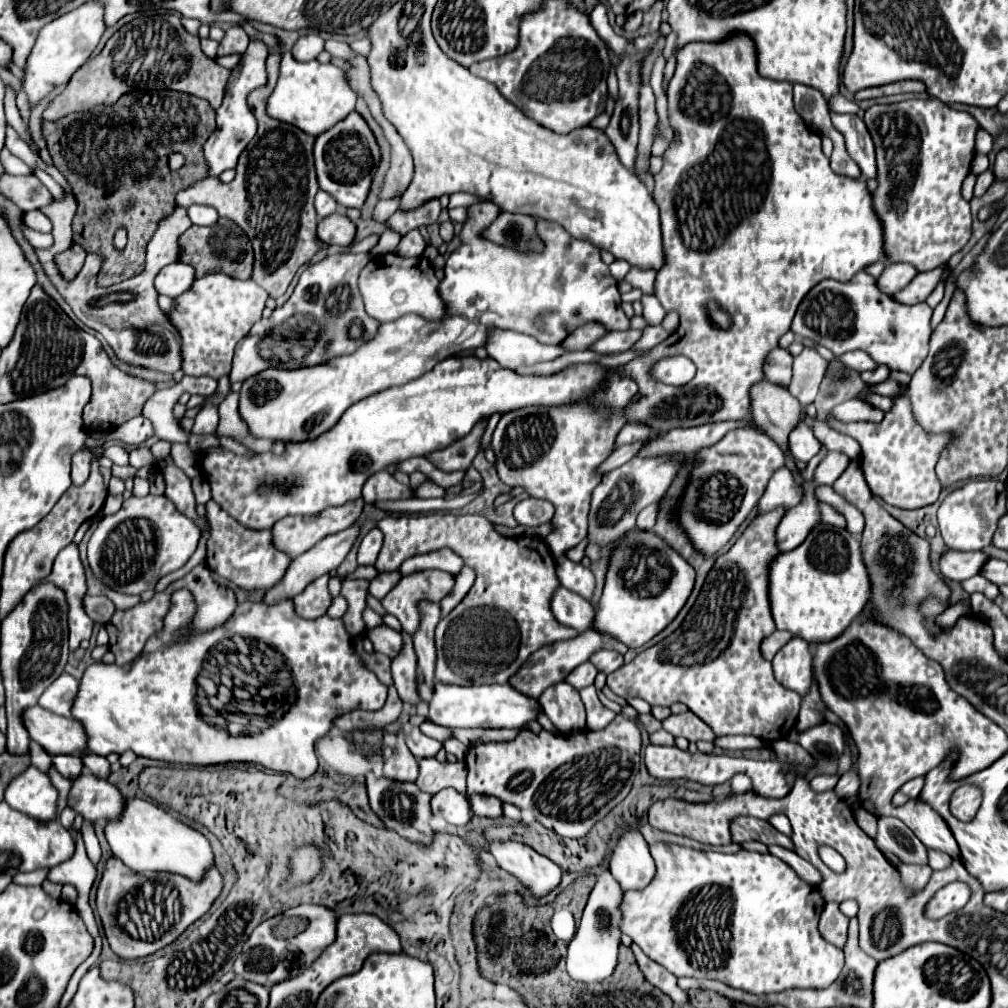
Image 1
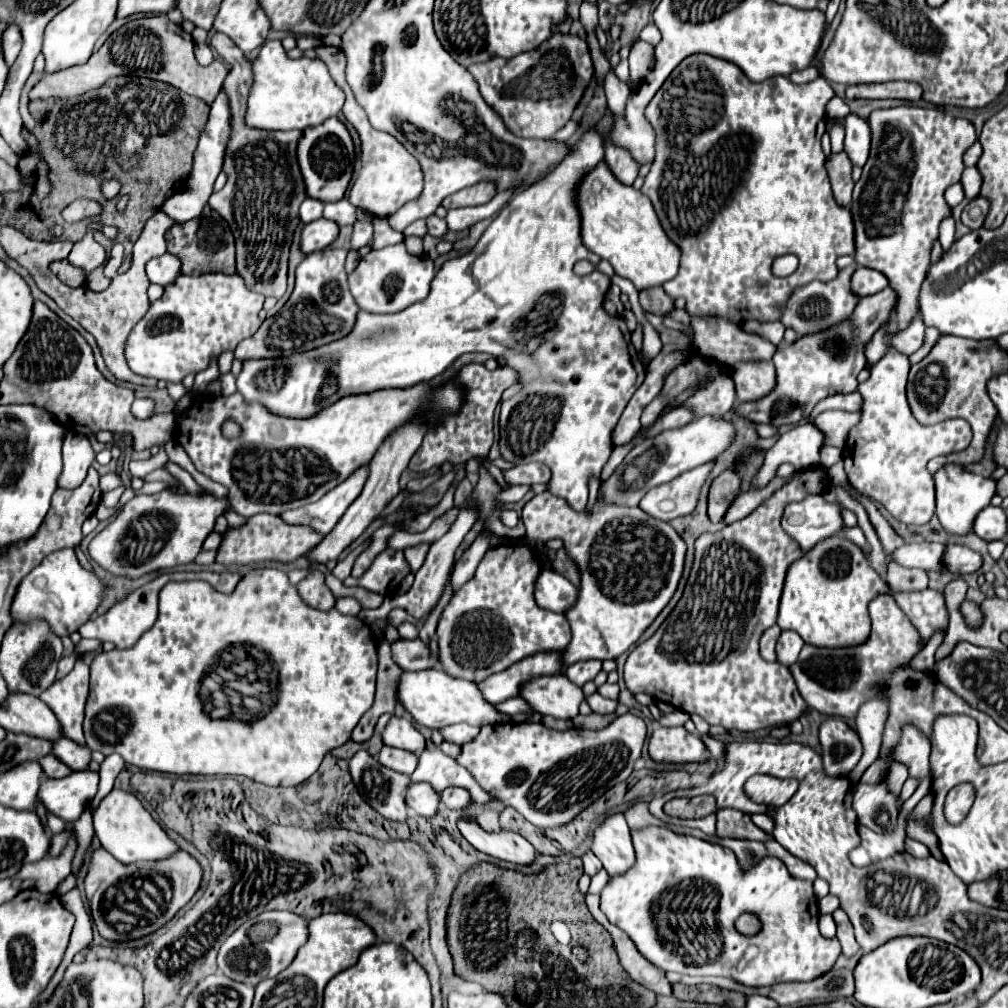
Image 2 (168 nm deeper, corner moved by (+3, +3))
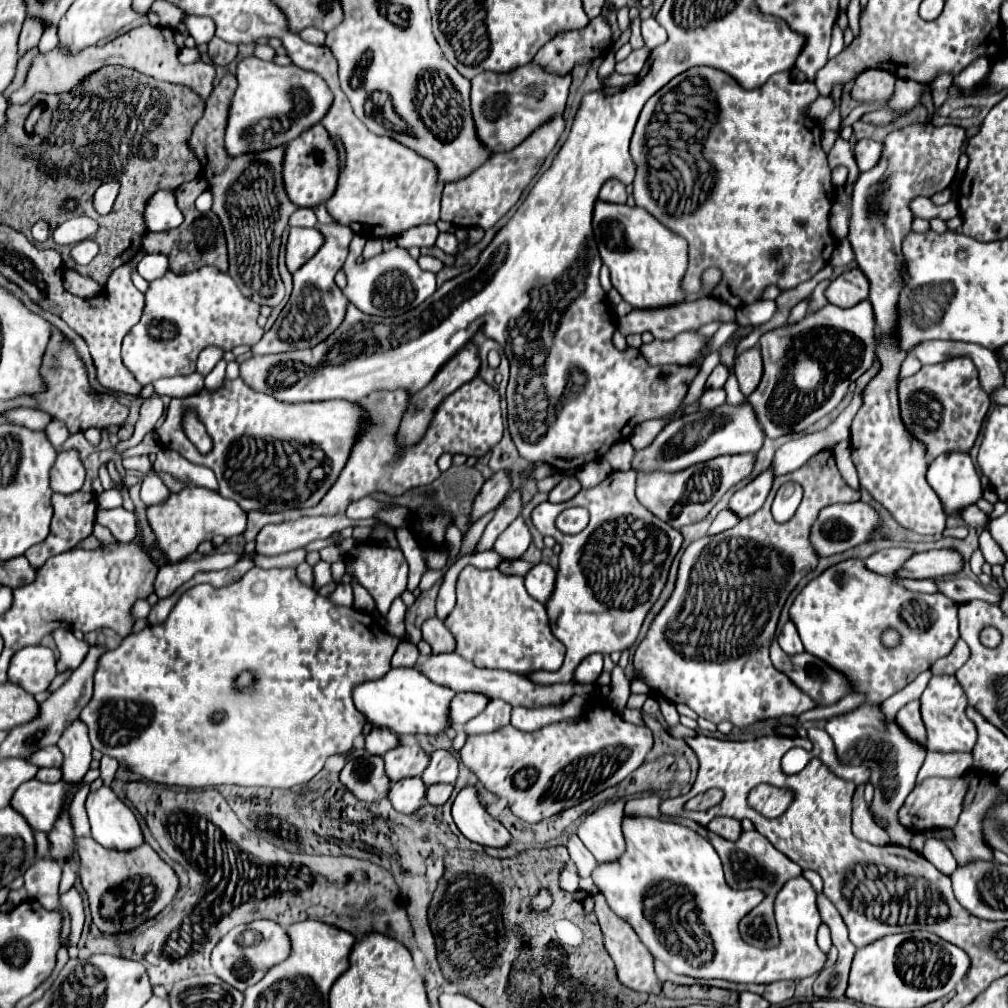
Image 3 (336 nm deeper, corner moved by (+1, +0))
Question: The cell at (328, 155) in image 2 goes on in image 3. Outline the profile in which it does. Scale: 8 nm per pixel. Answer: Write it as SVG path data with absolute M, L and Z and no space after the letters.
M321 123L313 125L311 129L303 131L297 139L293 139L287 145L285 151L285 163L283 163L283 179L285 189L289 193L289 199L297 207L315 207L325 203L333 197L333 191L337 189L337 175L339 175L339 151L329 139L329 133L325 133L325 127Z

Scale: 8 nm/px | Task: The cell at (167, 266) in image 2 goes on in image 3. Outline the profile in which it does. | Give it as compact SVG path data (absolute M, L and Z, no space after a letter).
M159 253L145 255L145 259L141 259L141 263L137 265L137 271L147 281L159 279L161 275L165 275L165 271L169 271L169 259L165 259L165 255Z

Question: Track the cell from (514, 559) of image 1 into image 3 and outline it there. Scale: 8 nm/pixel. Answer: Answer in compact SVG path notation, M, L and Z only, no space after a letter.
M465 567L465 571L461 571L457 581L457 605L445 619L445 627L455 637L455 653L471 661L475 667L505 669L529 675L541 669L557 671L565 657L565 645L553 635L545 607L527 593L525 579L521 575L505 575L499 569L481 571L477 567Z

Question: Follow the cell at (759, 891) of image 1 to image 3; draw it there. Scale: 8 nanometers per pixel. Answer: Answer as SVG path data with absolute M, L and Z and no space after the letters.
M625 817L623 835L627 841L627 849L623 857L615 863L599 865L591 877L599 887L599 891L605 895L611 911L619 915L619 919L625 919L639 935L641 943L645 943L653 959L665 963L673 973L689 975L697 979L725 979L735 983L765 985L783 979L791 979L791 981L805 979L817 975L823 969L827 961L827 953L823 953L815 941L817 927L821 921L817 911L817 893L813 891L811 883L803 875L789 879L777 893L775 921L777 921L781 943L773 949L757 949L757 947L749 947L739 937L737 923L747 915L747 911L757 907L765 895L761 889L731 889L723 877L721 859L705 837L697 835L695 831L683 825L665 823L647 817Z

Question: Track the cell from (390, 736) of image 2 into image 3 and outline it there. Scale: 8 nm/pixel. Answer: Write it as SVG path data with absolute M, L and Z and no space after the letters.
M373 727L371 733L365 737L365 749L371 755L385 755L387 751L399 745L399 737L393 735L393 731L389 731L387 727Z

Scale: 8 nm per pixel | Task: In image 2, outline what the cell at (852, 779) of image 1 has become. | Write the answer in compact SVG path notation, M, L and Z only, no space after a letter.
M875 696L859 708L859 712L855 716L855 726L861 736L861 742L863 742L863 756L861 756L859 764L855 766L855 770L849 774L853 784L857 784L855 780L859 780L861 774L877 760L887 716L889 716L889 704L883 696Z

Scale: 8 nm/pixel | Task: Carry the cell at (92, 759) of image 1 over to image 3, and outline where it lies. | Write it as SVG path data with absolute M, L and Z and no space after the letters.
M45 747L37 753L33 753L33 757L29 757L29 761L37 767L61 767L63 755L61 755L59 747Z

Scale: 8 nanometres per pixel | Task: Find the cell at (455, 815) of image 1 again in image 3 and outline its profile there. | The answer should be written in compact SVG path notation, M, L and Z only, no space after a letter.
M411 777L411 779L395 781L387 797L397 811L405 815L413 815L413 811L421 809L421 803L425 801L425 791L427 791L427 785L423 783L423 779Z

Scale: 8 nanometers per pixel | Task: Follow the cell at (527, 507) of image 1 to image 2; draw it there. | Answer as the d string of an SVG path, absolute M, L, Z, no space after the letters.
M543 492L525 504L523 524L527 528L527 538L535 538L535 540L561 538L567 556L575 562L581 574L577 600L571 608L565 610L565 618L571 626L571 642L563 652L563 670L579 660L589 660L589 658L607 660L607 658L621 656L631 644L637 642L643 630L657 618L657 614L665 608L665 604L671 600L673 592L677 590L683 572L685 542L673 526L669 526L663 520L655 520L647 516L639 506L629 508L629 506L607 504L603 502L599 492L593 510L587 514L587 510L575 512L567 504L567 500L553 496L551 492Z

